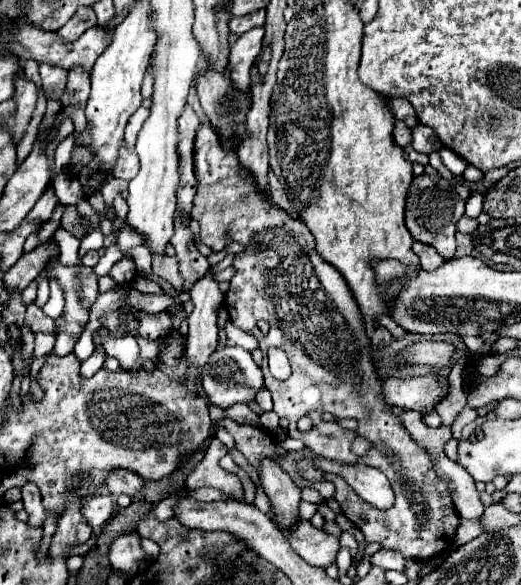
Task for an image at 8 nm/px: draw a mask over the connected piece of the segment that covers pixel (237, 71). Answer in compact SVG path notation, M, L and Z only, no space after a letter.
M254 27L240 35L232 49L230 49L230 63L232 63L232 81L236 83L236 89L244 89L252 83L250 79L250 67L254 65L256 57L262 51L262 39L264 37L264 27Z

